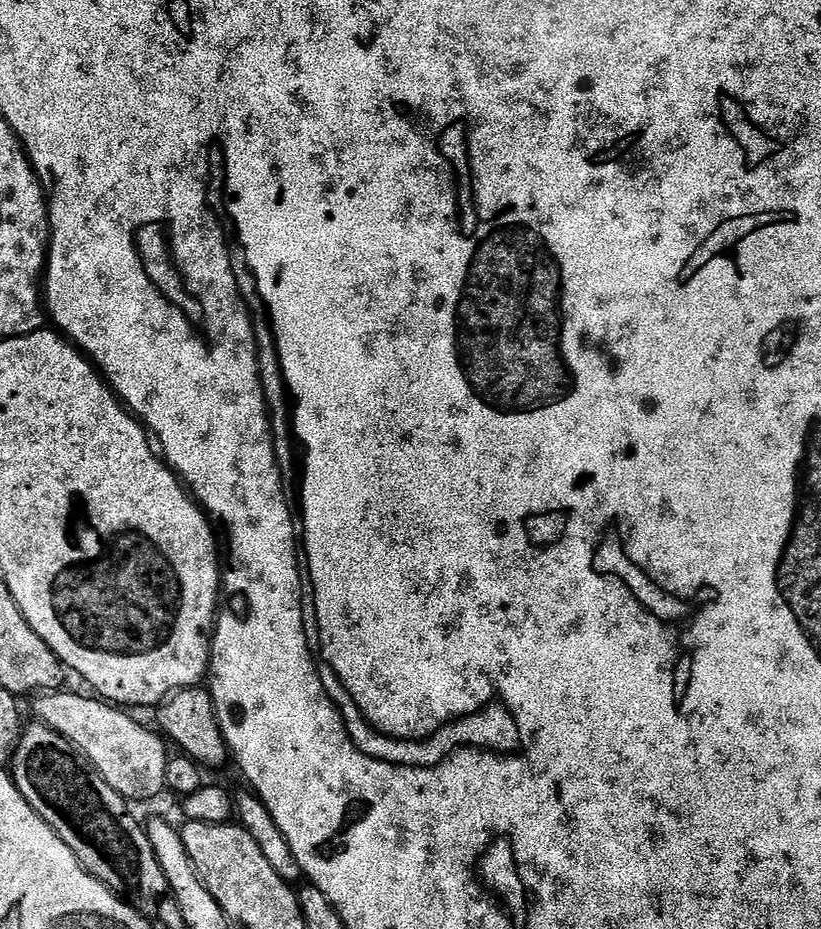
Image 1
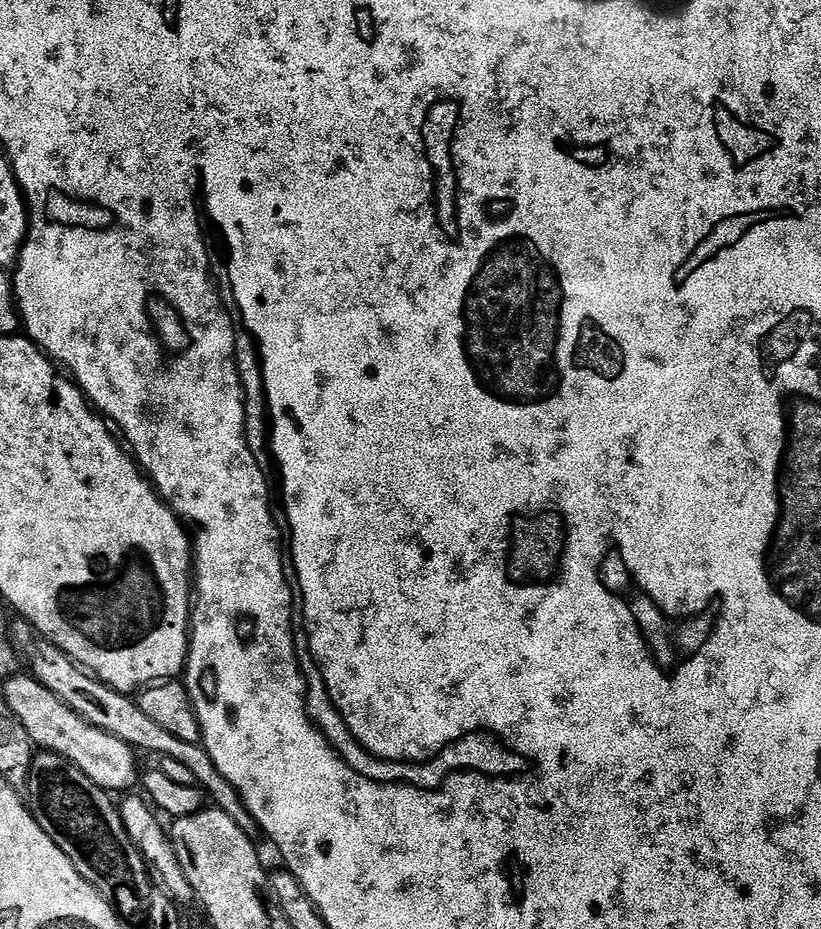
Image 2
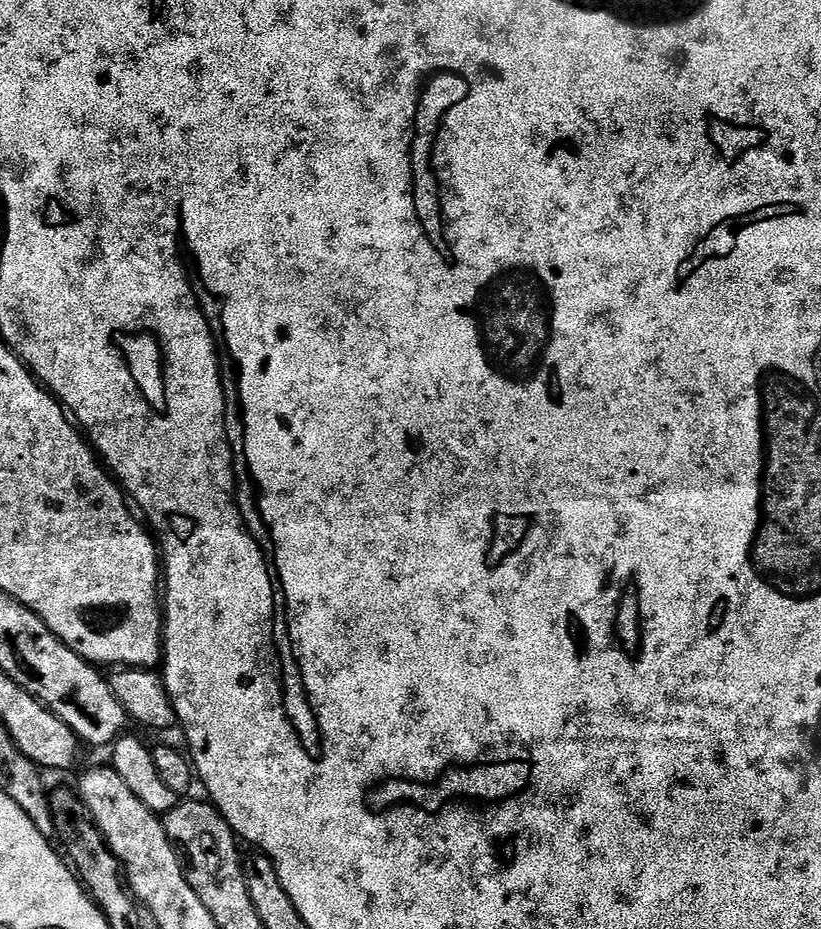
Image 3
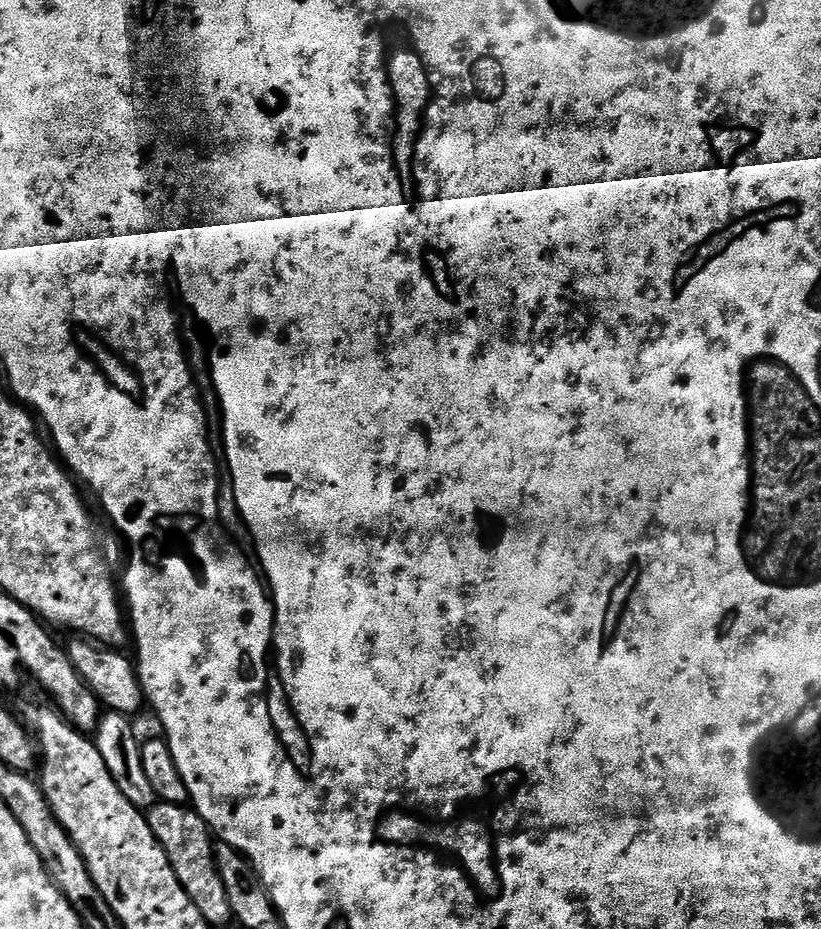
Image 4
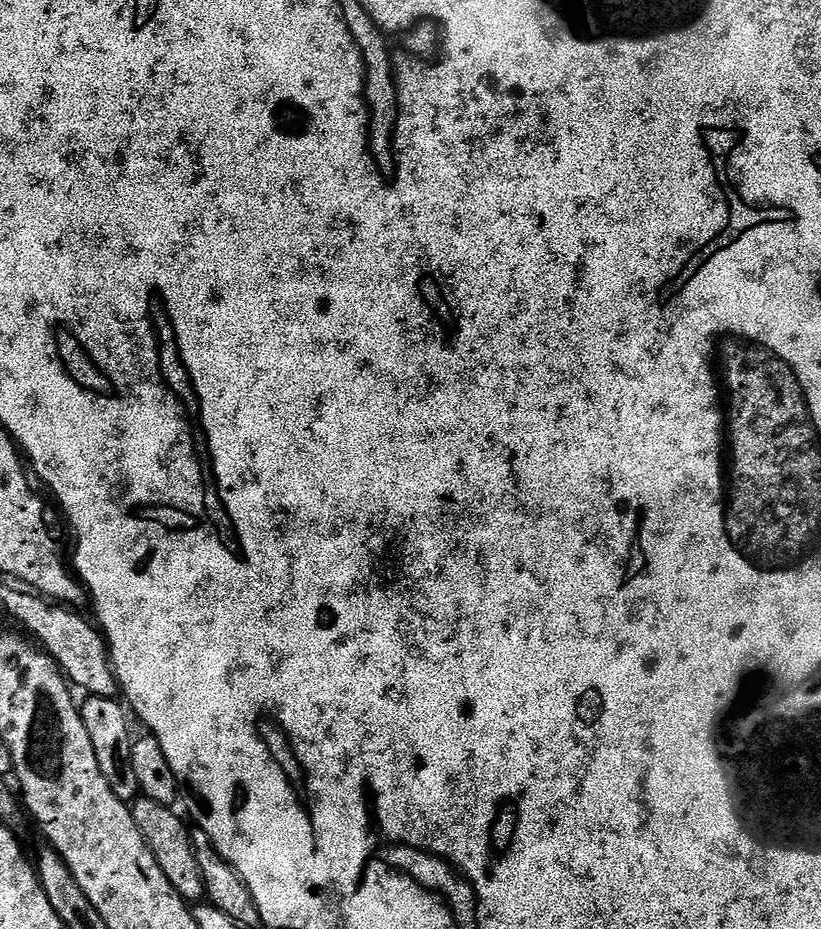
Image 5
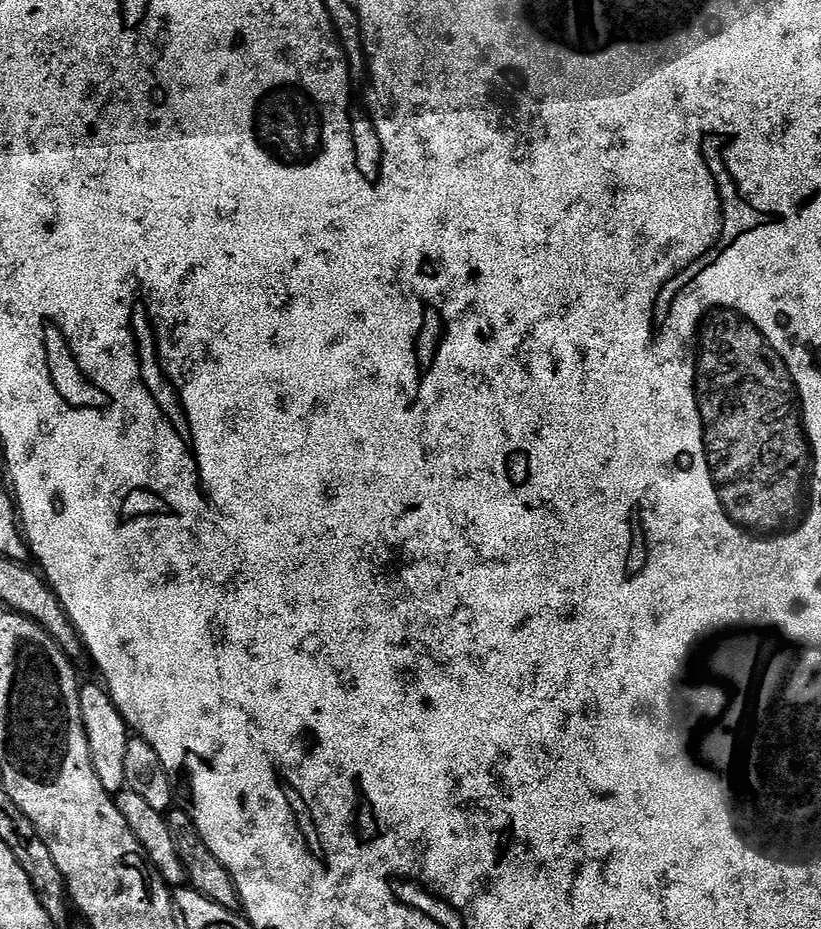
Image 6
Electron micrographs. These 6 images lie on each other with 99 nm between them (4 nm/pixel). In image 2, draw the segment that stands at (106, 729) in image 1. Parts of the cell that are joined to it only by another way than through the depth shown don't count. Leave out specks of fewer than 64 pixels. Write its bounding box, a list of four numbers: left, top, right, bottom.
[2,674,142,794]

